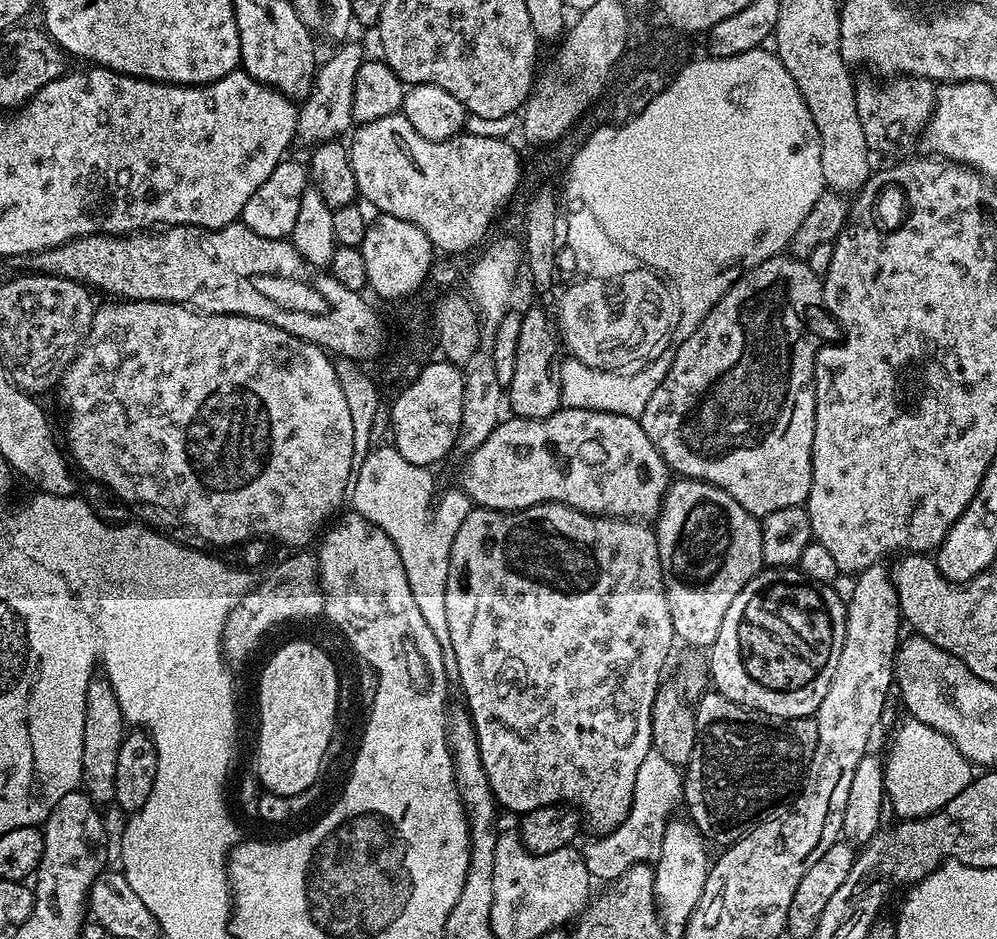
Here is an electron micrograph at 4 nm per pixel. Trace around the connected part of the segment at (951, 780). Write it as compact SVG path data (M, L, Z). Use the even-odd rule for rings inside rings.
M904 718L892 740L892 753L884 760L884 791L897 817L916 820L921 814L939 812L974 779L973 765L934 726Z

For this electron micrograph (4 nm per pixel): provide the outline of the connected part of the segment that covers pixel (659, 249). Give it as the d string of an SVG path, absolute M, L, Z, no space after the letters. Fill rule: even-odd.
M761 46L734 57L711 57L696 60L693 64L685 63L662 92L637 116L619 127L600 127L590 134L566 171L566 183L574 186L574 190L582 190L586 203L592 204L592 208L596 208L596 216L604 220L606 230L603 235L609 241L619 238L626 245L627 255L633 256L637 265L647 266L660 274L669 274L668 272L676 268L675 287L684 288L684 296L682 294L684 336L694 334L694 330L698 330L708 311L722 299L726 290L730 290L738 274L749 272L751 268L766 262L771 256L781 255L791 245L794 230L802 226L814 202L818 202L818 198L826 191L822 178L818 126L814 126L814 118L810 118L806 102L794 78L790 78L790 70L786 70L786 66L775 51L768 49L767 52L766 49L767 47ZM668 252L676 252L676 264L668 260Z

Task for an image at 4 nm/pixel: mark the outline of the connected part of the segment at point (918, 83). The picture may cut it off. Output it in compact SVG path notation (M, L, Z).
M897 76L885 80L888 80L885 84L879 84L876 80L857 79L855 81L858 122L862 122L862 134L866 134L866 142L873 153L892 152L896 144L902 143L907 136L912 136L915 132L916 135L923 133L936 105L937 85L924 76Z

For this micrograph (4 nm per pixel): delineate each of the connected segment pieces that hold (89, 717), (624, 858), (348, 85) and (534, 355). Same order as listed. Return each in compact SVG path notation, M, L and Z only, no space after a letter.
M93 678L86 692L86 722L82 730L82 788L97 806L114 801L118 750L122 750L125 735L126 721L112 683L106 678Z
M652 750L646 754L637 771L631 809L625 820L613 831L605 833L598 840L590 841L581 849L589 874L593 879L611 882L622 875L630 866L649 863L659 859L665 826L673 815L672 810L683 797L683 775L681 769L666 761L662 754Z
M344 42L328 61L321 63L316 69L316 77L312 83L312 91L303 97L296 113L295 143L315 146L325 144L328 140L340 140L343 132L353 127L351 102L354 97L355 75L366 59L366 53L356 44Z
M540 308L526 311L520 318L518 330L518 350L514 358L514 378L506 389L507 407L512 407L511 415L521 420L544 420L561 409L559 396L559 372L561 357L556 357L558 332L554 320Z

